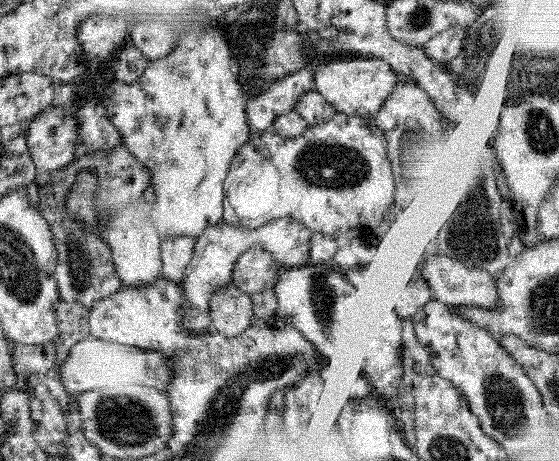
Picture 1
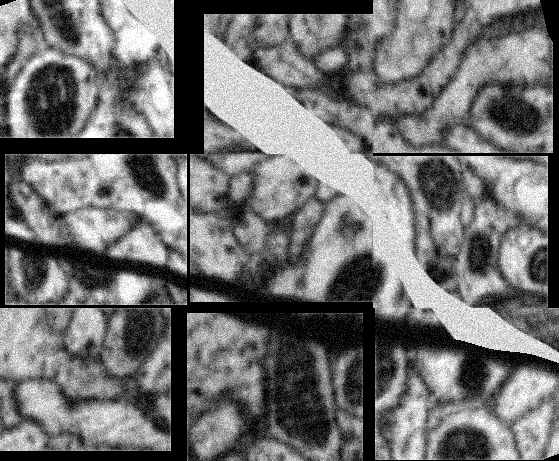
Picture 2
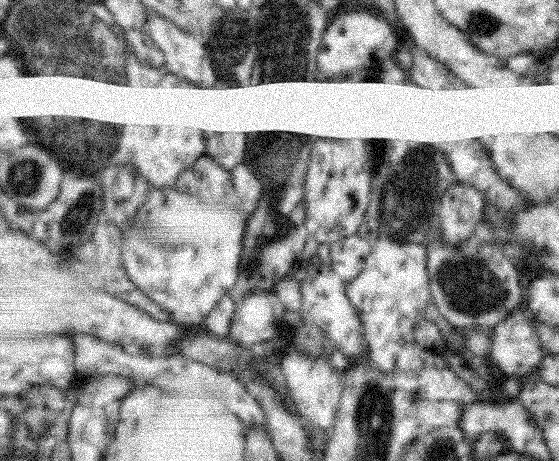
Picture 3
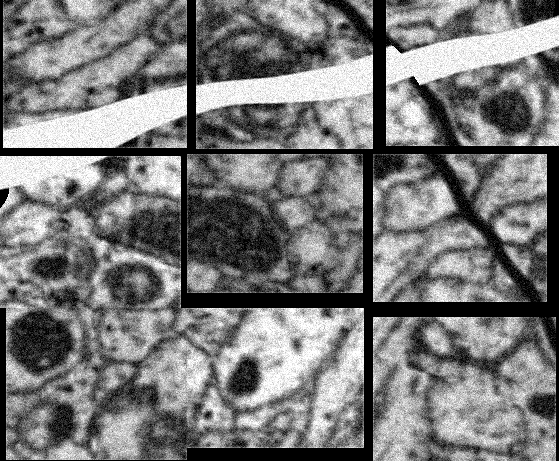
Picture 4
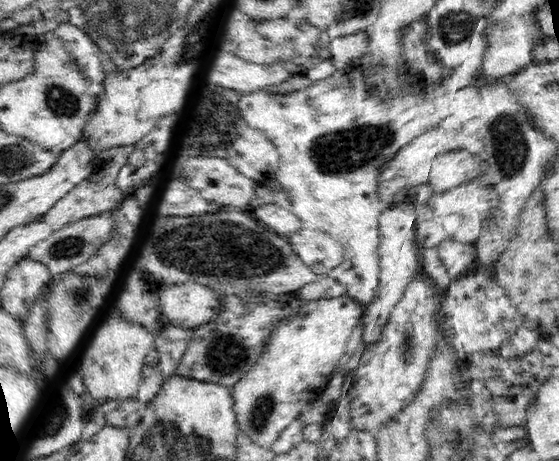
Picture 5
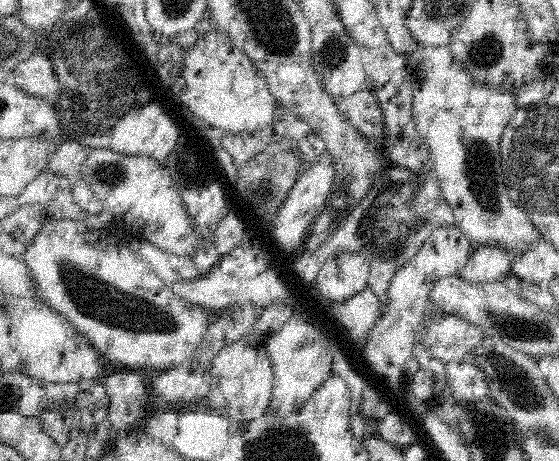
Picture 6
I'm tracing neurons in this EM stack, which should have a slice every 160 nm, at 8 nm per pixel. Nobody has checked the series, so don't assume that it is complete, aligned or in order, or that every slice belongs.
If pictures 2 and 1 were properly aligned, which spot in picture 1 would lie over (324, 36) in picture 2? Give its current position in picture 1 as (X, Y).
(372, 412)

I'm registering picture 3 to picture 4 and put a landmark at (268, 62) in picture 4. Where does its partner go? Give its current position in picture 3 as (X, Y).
(409, 218)

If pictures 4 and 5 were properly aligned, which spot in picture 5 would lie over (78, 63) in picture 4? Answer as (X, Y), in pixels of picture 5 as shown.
(61, 188)

